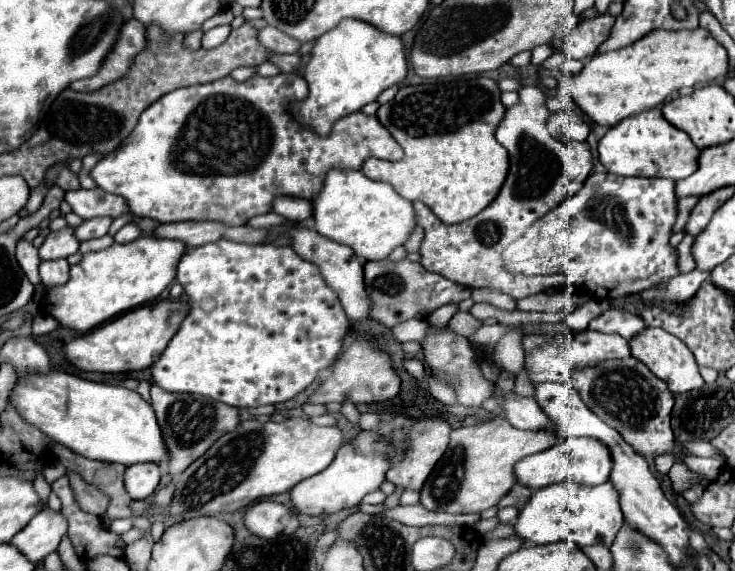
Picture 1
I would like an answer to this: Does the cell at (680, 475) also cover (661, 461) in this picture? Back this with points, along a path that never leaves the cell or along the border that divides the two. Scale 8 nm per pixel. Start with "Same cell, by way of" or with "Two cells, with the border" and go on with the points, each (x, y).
Two cells, with the border (668, 475), (670, 468), (672, 468), (674, 462), (676, 462), (676, 460), (679, 457)

